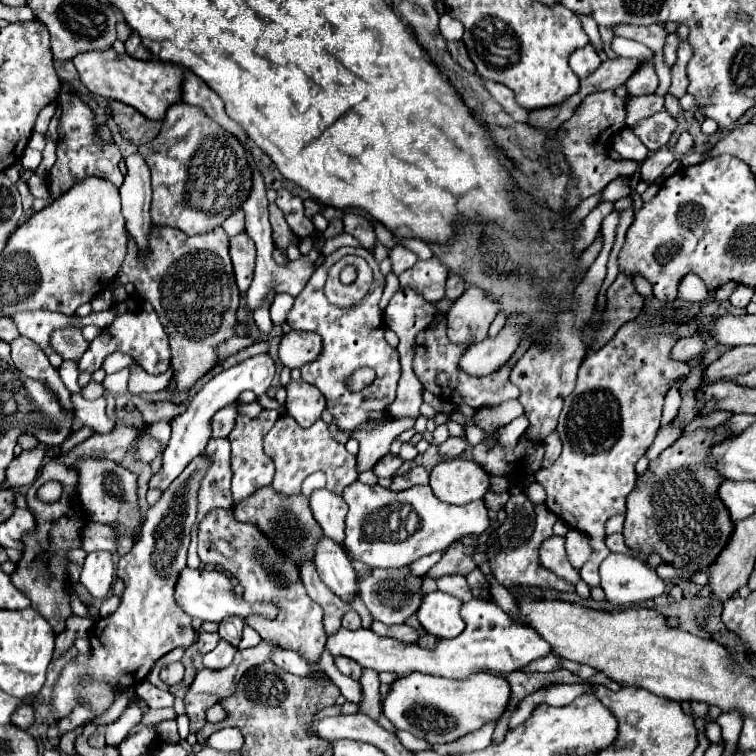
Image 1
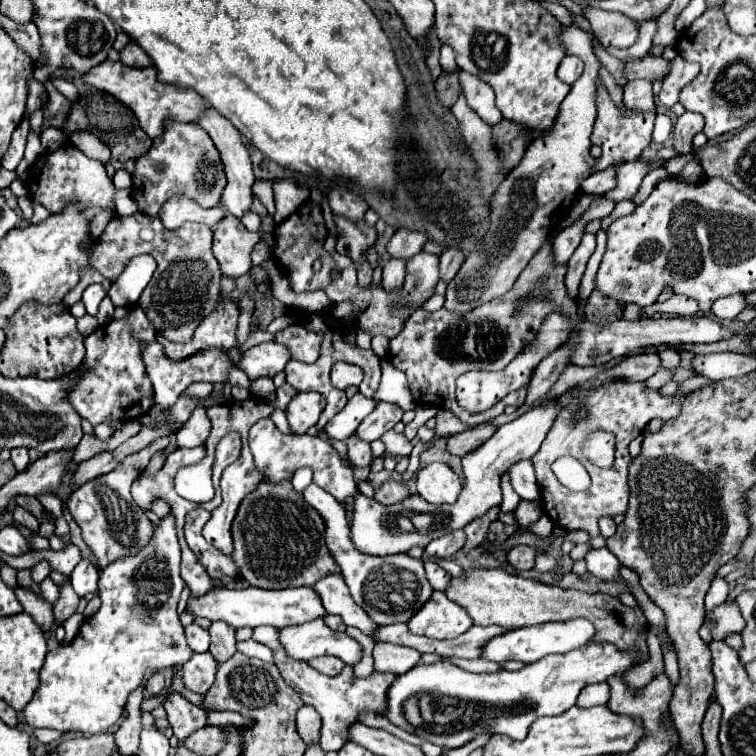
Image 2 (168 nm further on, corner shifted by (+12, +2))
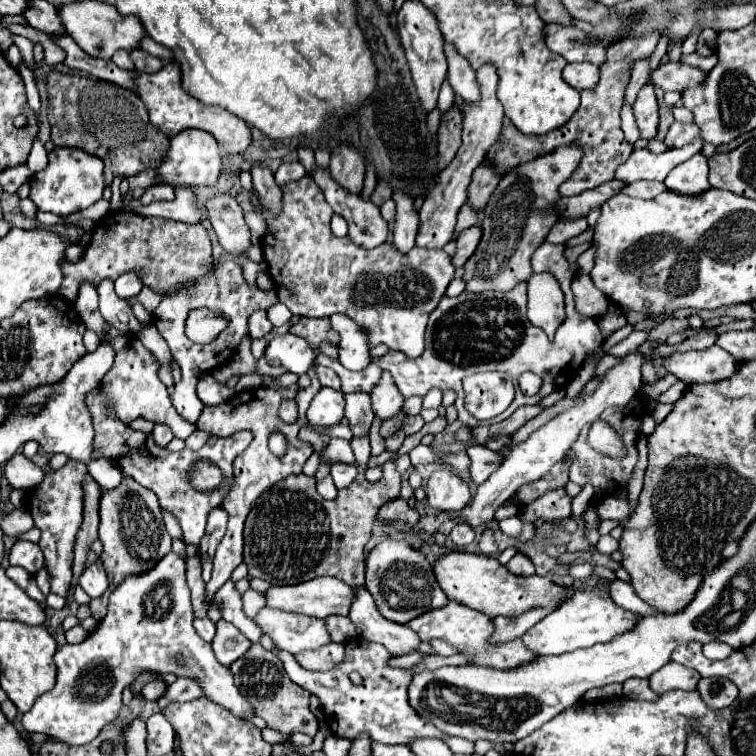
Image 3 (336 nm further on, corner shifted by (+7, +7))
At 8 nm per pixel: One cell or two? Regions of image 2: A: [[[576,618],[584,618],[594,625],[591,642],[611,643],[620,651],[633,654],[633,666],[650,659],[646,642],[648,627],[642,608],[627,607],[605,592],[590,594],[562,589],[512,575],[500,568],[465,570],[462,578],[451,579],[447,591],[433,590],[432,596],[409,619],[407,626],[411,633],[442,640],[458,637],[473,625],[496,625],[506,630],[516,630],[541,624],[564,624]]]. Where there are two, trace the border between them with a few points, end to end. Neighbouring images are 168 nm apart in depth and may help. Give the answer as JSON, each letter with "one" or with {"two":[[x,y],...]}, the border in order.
{"A":{"two":[[445,591],[445,594],[457,603],[471,618],[473,624]]}}

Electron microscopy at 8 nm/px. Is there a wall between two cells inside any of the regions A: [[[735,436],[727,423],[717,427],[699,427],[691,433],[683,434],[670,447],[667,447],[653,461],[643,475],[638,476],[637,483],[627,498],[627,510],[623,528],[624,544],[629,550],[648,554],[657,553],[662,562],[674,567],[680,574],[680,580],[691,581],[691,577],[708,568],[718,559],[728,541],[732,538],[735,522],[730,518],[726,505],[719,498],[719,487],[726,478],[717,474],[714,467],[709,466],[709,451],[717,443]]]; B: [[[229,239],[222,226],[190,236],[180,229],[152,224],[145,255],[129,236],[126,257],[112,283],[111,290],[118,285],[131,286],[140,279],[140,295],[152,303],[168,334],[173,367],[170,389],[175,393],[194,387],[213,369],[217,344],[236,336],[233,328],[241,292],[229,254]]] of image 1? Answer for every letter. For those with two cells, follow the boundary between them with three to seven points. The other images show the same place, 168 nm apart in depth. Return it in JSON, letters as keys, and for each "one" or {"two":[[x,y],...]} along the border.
{"A":"one","B":"one"}

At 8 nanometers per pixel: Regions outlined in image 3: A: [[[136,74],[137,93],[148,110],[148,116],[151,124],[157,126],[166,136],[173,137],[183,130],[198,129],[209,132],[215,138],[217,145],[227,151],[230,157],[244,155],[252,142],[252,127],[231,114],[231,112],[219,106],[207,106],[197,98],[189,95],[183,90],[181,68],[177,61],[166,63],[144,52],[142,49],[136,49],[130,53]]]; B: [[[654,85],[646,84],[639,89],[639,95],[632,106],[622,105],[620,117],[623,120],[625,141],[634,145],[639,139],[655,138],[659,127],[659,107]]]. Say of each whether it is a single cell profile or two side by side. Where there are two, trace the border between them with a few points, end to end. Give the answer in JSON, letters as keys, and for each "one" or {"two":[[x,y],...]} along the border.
{"A":{"two":[[165,62],[157,71],[138,72],[134,70]]},"B":{"two":[[632,106],[631,111],[634,115],[639,138]]}}

